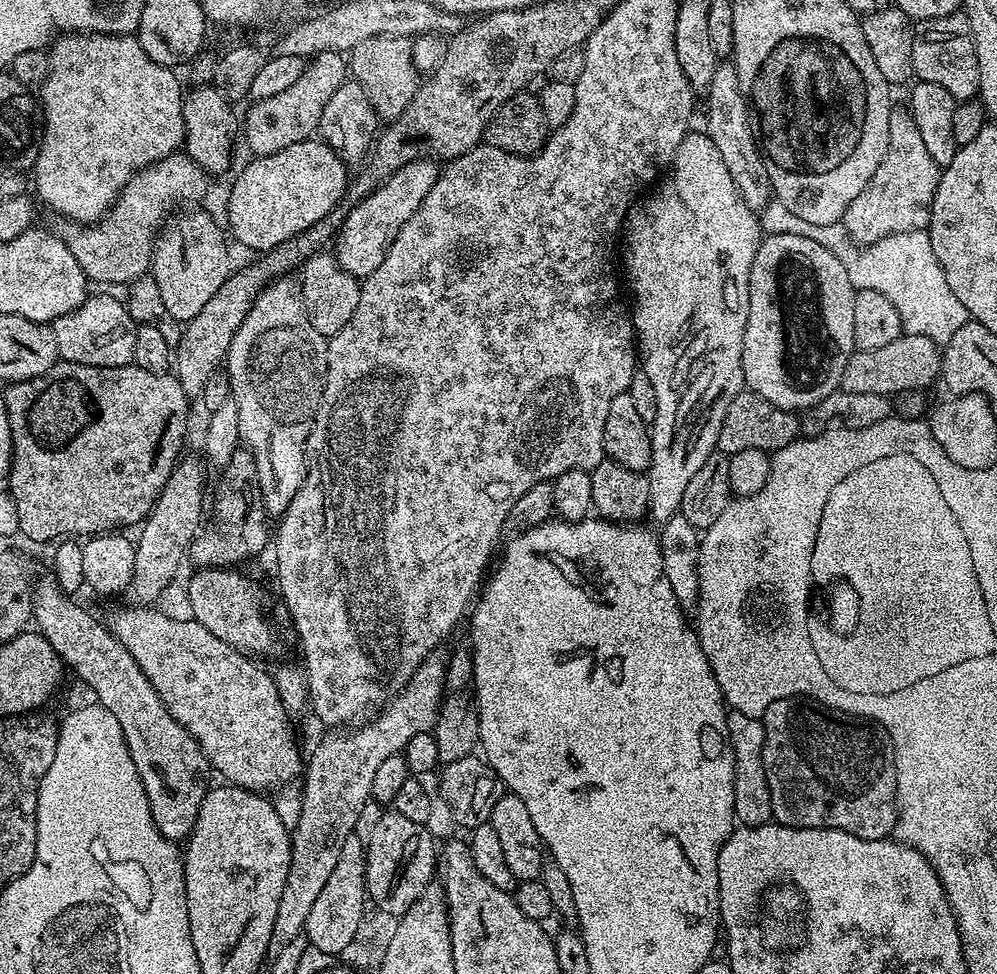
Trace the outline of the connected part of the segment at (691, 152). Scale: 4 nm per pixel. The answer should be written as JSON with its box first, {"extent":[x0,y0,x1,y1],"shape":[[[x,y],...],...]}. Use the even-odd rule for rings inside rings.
{"extent":[622,131,762,521],"shape":[[[688,131],[682,138],[682,146],[678,146],[676,156],[670,165],[670,171],[659,181],[660,189],[657,192],[649,191],[648,197],[637,199],[632,207],[628,209],[622,225],[622,268],[628,271],[626,284],[632,287],[632,300],[636,305],[631,305],[630,315],[636,343],[638,345],[638,356],[642,361],[642,370],[646,378],[654,386],[654,398],[656,399],[656,417],[650,422],[652,434],[652,461],[646,469],[646,475],[650,482],[650,494],[652,502],[651,511],[660,515],[661,521],[669,520],[673,514],[679,513],[682,494],[686,494],[686,486],[706,458],[710,458],[717,451],[718,430],[722,430],[722,418],[726,418],[726,410],[730,410],[730,402],[738,393],[745,391],[744,371],[742,370],[742,342],[746,334],[746,318],[750,306],[750,294],[748,283],[750,282],[750,266],[754,262],[754,254],[758,250],[762,239],[762,220],[757,213],[750,211],[746,202],[738,194],[734,186],[734,178],[722,162],[722,154],[718,154],[718,146],[708,137],[707,131]]]}

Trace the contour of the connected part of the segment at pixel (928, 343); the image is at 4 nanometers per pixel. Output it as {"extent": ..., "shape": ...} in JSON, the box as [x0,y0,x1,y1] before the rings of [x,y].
{"extent":[840,334,942,398],"shape":[[[901,334],[878,350],[857,350],[842,370],[840,388],[850,394],[882,394],[895,398],[906,390],[928,390],[941,375],[942,352],[930,338]]]}

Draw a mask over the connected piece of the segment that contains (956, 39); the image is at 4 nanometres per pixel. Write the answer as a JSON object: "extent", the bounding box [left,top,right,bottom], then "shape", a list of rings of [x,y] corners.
{"extent":[912,14,980,102],"shape":[[[953,14],[919,21],[912,33],[912,71],[917,81],[943,86],[957,102],[973,99],[980,91],[980,75],[967,16]]]}

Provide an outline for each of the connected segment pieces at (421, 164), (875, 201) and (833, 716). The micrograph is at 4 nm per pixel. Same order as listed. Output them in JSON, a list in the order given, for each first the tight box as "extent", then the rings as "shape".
[{"extent":[334,160,441,278],"shape":[[[415,160],[402,166],[389,180],[379,184],[366,199],[352,207],[334,241],[334,255],[340,268],[357,278],[363,278],[378,270],[394,238],[398,238],[398,230],[402,230],[402,226],[414,214],[414,210],[422,206],[426,194],[430,194],[440,174],[441,169],[437,161]]]},{"extent":[843,107,942,246],"shape":[[[893,107],[890,114],[890,146],[878,170],[874,170],[874,178],[870,178],[866,190],[862,190],[862,194],[850,202],[844,215],[843,224],[849,235],[856,244],[867,246],[899,232],[927,229],[941,171],[942,168],[926,150],[921,131],[915,125],[909,109]]]},{"extent":[764,696,896,840],"shape":[[[791,696],[774,702],[764,711],[764,769],[766,782],[770,786],[770,802],[772,818],[775,823],[785,828],[833,828],[846,834],[854,834],[863,840],[883,840],[893,835],[896,826],[896,755],[892,749],[892,739],[888,731],[867,718],[853,716],[839,708],[828,708],[825,704],[817,704],[814,700]]]}]

